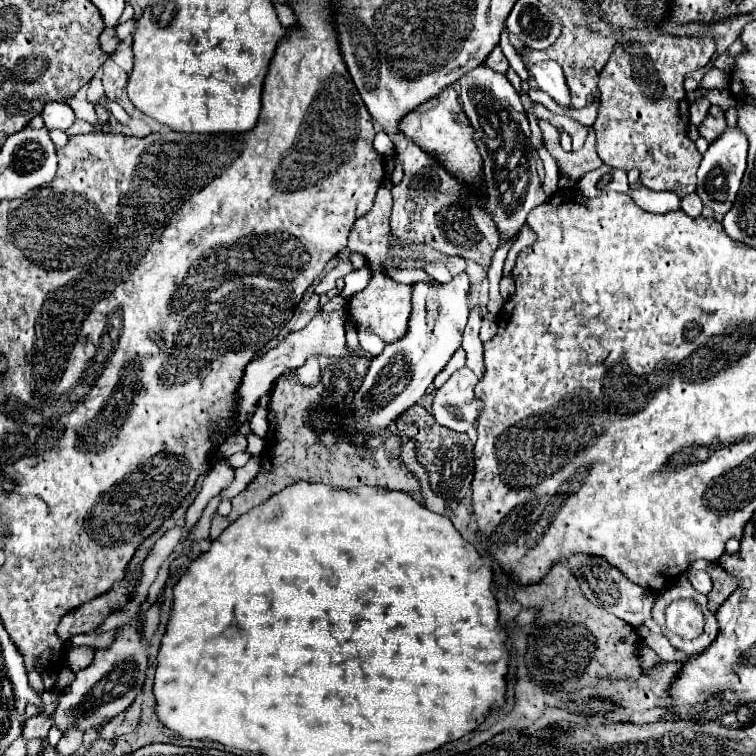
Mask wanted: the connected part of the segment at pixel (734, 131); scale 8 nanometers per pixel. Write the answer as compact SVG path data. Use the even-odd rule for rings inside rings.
M726 126L726 130L716 138L716 142L712 142L708 146L708 150L702 156L700 168L698 168L698 196L702 198L704 206L712 208L716 214L726 214L736 198L736 192L740 188L744 170L746 170L746 152L748 152L748 138L744 136L744 132L740 132L740 128L730 128Z

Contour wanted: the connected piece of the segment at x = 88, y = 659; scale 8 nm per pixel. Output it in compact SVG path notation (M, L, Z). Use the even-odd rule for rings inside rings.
M78 646L78 648L70 648L68 650L68 666L72 668L72 672L78 672L82 668L88 668L94 660L94 648L92 646Z

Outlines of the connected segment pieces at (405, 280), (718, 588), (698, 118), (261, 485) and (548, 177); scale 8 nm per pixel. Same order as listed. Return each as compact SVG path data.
M384 266L384 272L386 272L392 280L402 282L402 284L412 284L412 280L416 282L418 278L432 282L432 278L430 278L424 270L390 270L390 266Z
M712 562L708 566L708 574L714 582L712 592L708 594L708 610L712 614L716 614L716 610L724 604L724 600L738 588L738 580L734 576L730 576L728 572L724 572L724 568L718 562Z
M708 100L692 102L692 104L690 104L690 122L692 122L694 126L700 126L700 122L706 118L708 108L710 108L710 102L708 102Z
M326 366L320 372L316 386L304 386L292 374L276 380L268 404L268 436L260 454L260 472L244 492L232 498L232 518L214 518L210 540L216 540L230 522L264 504L270 496L298 480L322 482L332 488L352 490L360 486L382 486L388 490L418 492L418 478L400 462L402 438L396 430L376 432L370 440L358 438L358 422L354 418L354 390L358 382L350 382L336 366Z
M542 144L537 149L539 157L541 157L545 169L545 179L542 184L544 192L548 196L552 196L558 191L558 166L555 159L550 155L548 150Z

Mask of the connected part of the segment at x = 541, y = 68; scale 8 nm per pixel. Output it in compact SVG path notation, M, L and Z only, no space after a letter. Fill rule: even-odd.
M526 48L518 50L518 56L522 58L524 66L528 68L530 76L536 80L538 88L542 92L546 92L548 96L552 96L558 104L570 108L570 90L566 86L566 80L564 80L564 72L562 68L552 62L552 60L546 60L546 62L538 62L538 64L528 64L526 62Z

